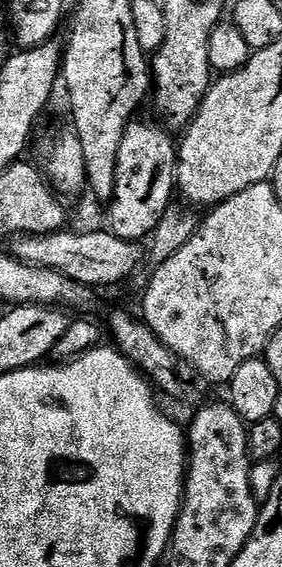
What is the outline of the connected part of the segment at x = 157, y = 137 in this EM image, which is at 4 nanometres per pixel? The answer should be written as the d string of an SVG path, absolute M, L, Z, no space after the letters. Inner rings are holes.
M133 120L125 130L117 156L117 175L114 196L109 203L109 230L119 239L130 242L144 241L150 237L171 205L177 182L175 163L178 162L177 146L166 129L149 126Z

